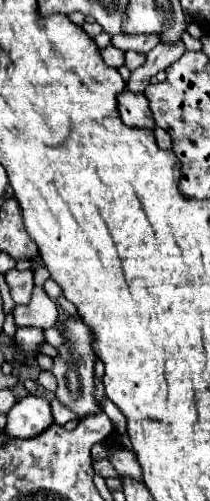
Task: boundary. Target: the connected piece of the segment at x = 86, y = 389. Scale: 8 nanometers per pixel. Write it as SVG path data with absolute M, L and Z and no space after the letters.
M72 317L66 321L66 327L62 329L66 343L60 347L60 357L54 357L54 367L52 373L58 379L58 389L56 389L56 399L74 411L78 417L88 417L96 415L102 411L100 399L96 399L96 379L94 379L94 363L96 363L96 353L92 351L92 329L84 325L80 319Z

